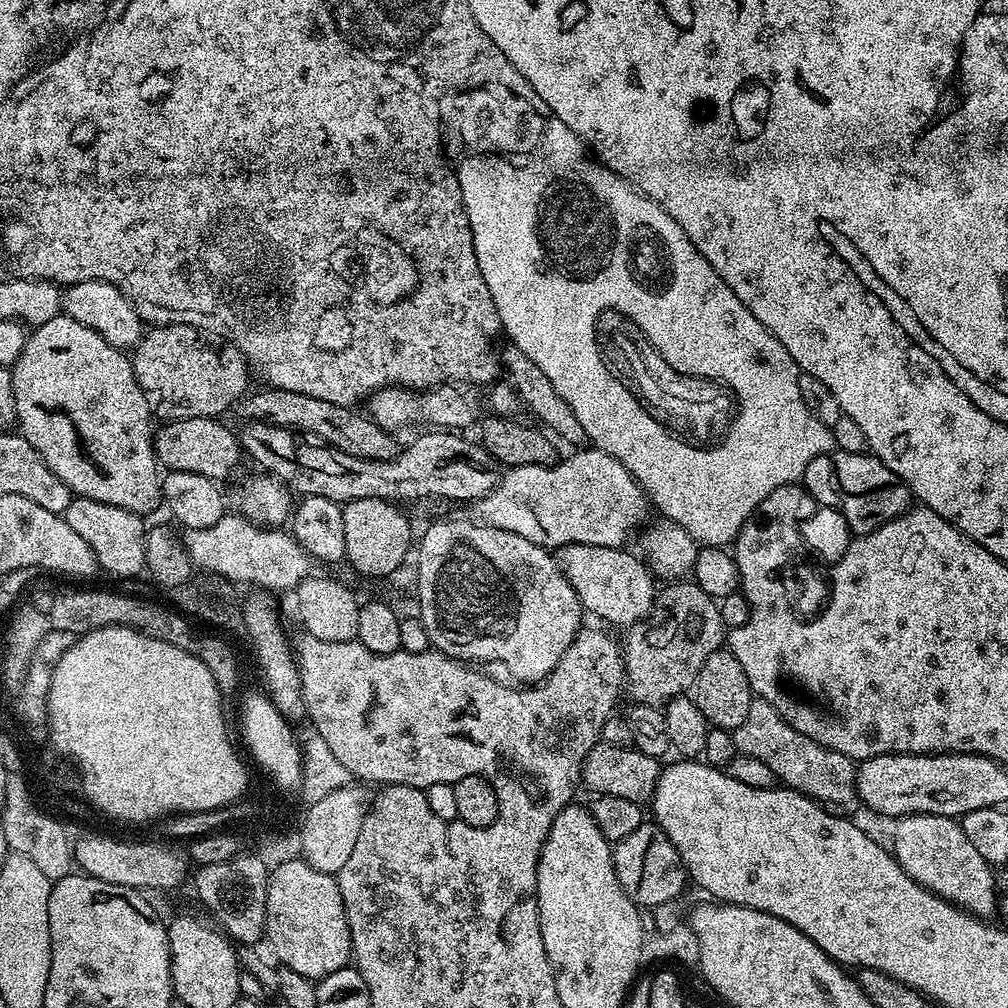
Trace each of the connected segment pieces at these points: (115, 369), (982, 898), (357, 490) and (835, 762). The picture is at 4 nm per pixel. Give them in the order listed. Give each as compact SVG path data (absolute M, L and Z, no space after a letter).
M63 314L50 318L50 322L35 325L31 329L30 335L25 339L22 352L18 354L16 363L11 365L12 386L14 388L14 402L16 403L16 424L19 435L24 436L34 450L66 482L68 489L77 497L93 500L94 502L106 502L110 506L118 506L122 510L130 510L137 514L145 514L151 510L155 504L159 505L162 500L162 476L158 469L156 451L152 449L152 437L154 435L154 423L148 417L149 393L138 382L138 378L132 369L132 361L121 349L110 346L95 332L90 330L90 326L82 326L82 322L74 322L74 318Z
M918 814L902 816L895 821L890 851L896 860L924 888L948 900L957 908L971 912L973 916L988 918L997 911L998 891L992 877L993 865L987 864L974 850L970 838L961 830L959 823L950 816Z
M250 420L241 423L241 428L238 428L238 439L240 442L240 447L252 460L257 460L261 464L263 471L269 476L276 477L285 488L291 490L293 493L300 492L301 497L305 496L317 496L318 498L330 498L331 500L337 502L347 502L350 500L357 500L358 498L378 498L379 500L390 500L393 502L402 502L400 500L422 500L426 496L438 496L442 500L465 500L465 502L471 502L474 500L480 500L481 497L485 496L494 490L496 485L500 482L500 477L502 475L501 465L492 457L488 451L484 449L483 444L477 442L475 439L467 440L467 435L461 434L456 430L424 430L420 437L417 438L413 444L408 444L399 449L394 458L389 460L367 460L366 458L354 458L354 454L346 454L342 450L338 450L334 446L330 446L322 438L318 438L314 434L309 432L296 432L292 428L283 428L277 424L267 424L261 420Z
M753 699L742 726L731 729L731 733L737 753L766 762L783 787L793 788L795 792L806 794L811 800L844 814L852 814L858 808L857 761L814 742L814 738L806 738L806 734L798 734L798 730L787 724L782 714L770 706L770 702Z

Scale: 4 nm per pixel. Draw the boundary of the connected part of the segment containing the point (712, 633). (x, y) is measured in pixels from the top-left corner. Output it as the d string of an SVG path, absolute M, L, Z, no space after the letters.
M676 580L657 593L653 612L640 622L631 625L624 640L624 670L626 690L630 692L633 703L654 705L661 707L676 696L687 693L696 682L702 662L710 654L719 651L726 640L726 629L722 622L719 603L715 597L706 594L701 587L692 580Z

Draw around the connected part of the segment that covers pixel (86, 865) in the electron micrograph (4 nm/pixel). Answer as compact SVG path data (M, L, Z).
M84 836L74 844L74 860L83 875L137 890L176 888L187 876L189 879L189 861L181 853L180 856L160 844L131 844L112 836Z

